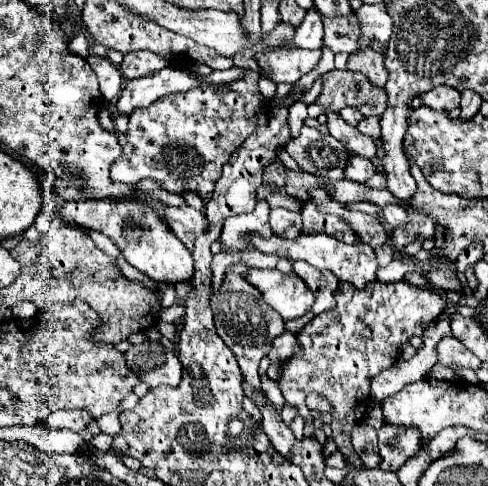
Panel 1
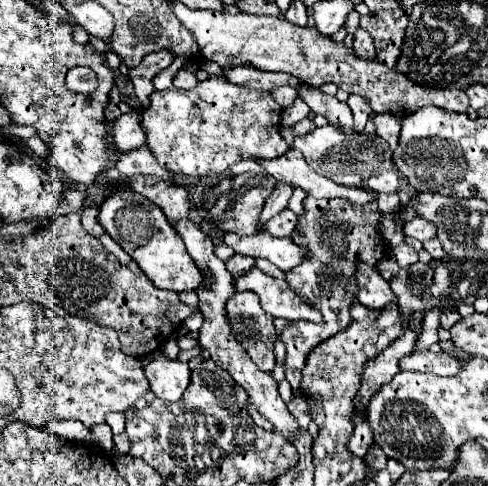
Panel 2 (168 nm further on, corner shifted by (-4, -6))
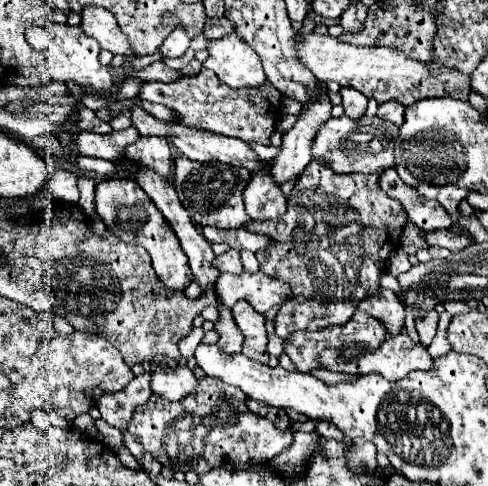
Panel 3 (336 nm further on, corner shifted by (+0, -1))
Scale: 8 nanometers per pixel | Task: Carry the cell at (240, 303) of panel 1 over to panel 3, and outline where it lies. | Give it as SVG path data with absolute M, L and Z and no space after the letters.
M244 299L232 307L232 315L234 315L236 325L240 327L240 331L246 337L242 353L260 363L268 363L268 351L266 351L268 335L266 335L266 327L264 327L264 323L266 323L264 315L260 315Z

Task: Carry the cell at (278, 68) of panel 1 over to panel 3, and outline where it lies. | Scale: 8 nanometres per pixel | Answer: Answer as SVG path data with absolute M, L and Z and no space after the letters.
M228 35L228 37L220 39L220 41L210 41L208 51L210 51L210 57L204 61L204 67L212 69L228 87L234 87L234 89L260 87L260 83L266 81L260 57L238 35Z

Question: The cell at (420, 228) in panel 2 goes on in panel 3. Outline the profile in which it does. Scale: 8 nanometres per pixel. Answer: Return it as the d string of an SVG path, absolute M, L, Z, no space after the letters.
M440 229L440 231L420 231L420 235L424 237L424 241L428 245L438 245L438 247L446 247L452 253L464 249L470 241L464 235L458 235L454 229Z

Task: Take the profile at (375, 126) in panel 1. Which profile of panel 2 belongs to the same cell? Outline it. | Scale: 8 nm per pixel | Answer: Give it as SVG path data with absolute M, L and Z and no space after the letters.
M376 114L374 118L374 124L376 124L376 132L390 144L390 148L394 150L396 144L398 144L398 134L400 134L400 128L402 128L402 122L392 116L392 114Z

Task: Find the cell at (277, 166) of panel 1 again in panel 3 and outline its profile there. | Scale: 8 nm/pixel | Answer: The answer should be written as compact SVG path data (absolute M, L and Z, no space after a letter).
M178 157L174 161L174 189L190 213L192 221L198 225L214 225L220 229L240 229L248 227L250 219L244 211L244 187L248 185L248 179L252 173L248 169L240 167L228 167L226 163L196 163L188 161L184 157Z

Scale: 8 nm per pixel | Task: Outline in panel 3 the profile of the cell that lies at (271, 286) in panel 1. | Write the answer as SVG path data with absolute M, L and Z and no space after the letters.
M242 271L240 275L222 273L216 281L216 295L224 307L234 307L236 301L246 299L258 313L290 301L292 289L286 281L266 275L264 271Z

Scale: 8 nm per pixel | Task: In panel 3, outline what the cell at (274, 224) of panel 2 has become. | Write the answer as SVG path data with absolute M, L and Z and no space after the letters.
M254 173L244 189L244 205L250 219L278 219L286 213L286 199L270 175Z

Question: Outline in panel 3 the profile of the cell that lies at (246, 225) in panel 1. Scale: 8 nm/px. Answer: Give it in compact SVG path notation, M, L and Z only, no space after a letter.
M326 83L318 87L318 101L306 105L306 113L298 117L294 127L284 133L280 155L272 161L272 179L276 179L278 187L282 187L290 179L298 179L298 175L310 163L310 143L318 131L318 127L330 119L332 103L326 97Z

